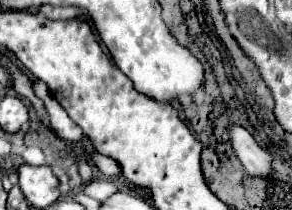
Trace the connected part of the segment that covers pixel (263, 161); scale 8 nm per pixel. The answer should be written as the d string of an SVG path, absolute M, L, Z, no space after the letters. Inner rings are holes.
M231 125L229 129L229 141L231 147L237 155L237 159L241 161L243 169L251 175L267 175L267 171L271 171L271 155L267 155L267 151L263 151L253 135L243 129L241 125Z

